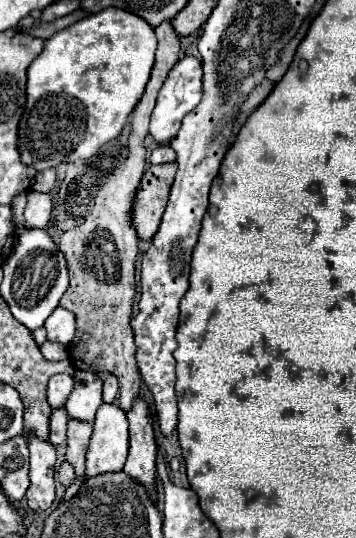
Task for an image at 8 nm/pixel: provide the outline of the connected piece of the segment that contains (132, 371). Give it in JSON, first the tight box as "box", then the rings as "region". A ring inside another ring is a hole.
{"box":[58,22,180,410],"region":[[[170,22],[160,24],[160,28],[156,28],[156,38],[158,48],[152,76],[146,84],[142,100],[132,112],[130,156],[118,170],[112,172],[104,188],[98,192],[96,204],[86,222],[78,228],[64,232],[58,242],[58,250],[66,258],[70,276],[70,286],[64,292],[60,306],[76,316],[76,336],[68,344],[68,356],[78,370],[108,370],[110,374],[114,374],[120,384],[122,410],[128,410],[132,406],[132,400],[138,396],[140,390],[140,374],[134,358],[136,344],[130,328],[132,300],[136,292],[134,262],[138,254],[138,238],[130,222],[132,194],[136,194],[136,184],[142,180],[142,174],[146,170],[146,150],[142,142],[148,134],[148,122],[156,104],[158,90],[162,88],[168,72],[176,64],[180,52],[180,38],[172,30]]]}

